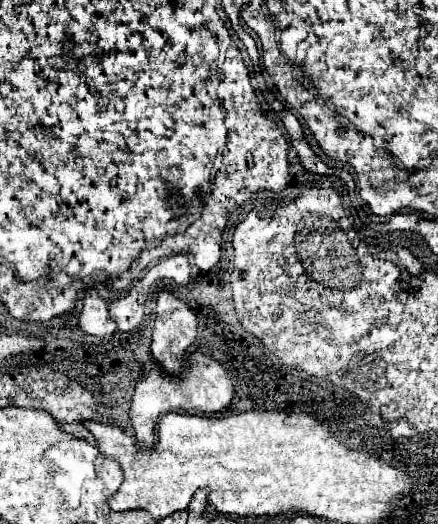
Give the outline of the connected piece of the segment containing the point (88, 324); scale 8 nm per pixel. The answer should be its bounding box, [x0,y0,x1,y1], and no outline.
[79,289,117,335]

